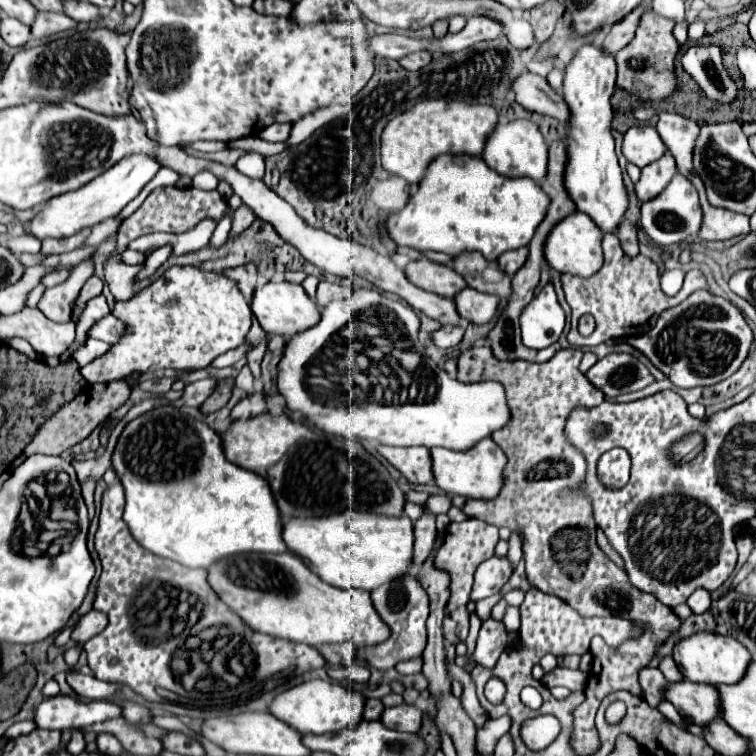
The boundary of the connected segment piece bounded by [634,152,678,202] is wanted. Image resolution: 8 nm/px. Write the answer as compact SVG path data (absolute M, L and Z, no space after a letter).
M666 152L660 160L654 160L652 164L644 166L640 180L634 184L636 198L640 202L648 202L648 200L656 198L660 194L660 190L666 188L666 184L672 180L672 176L676 172L678 172L676 162L670 152Z

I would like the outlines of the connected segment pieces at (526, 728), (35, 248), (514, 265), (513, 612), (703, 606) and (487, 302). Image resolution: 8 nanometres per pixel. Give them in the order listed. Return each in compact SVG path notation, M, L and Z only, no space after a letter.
M554 716L528 718L526 724L522 726L522 740L524 746L528 746L530 750L544 750L554 742L558 732L560 732L560 722Z
M22 234L18 238L12 238L8 242L8 248L14 252L14 254L20 254L20 252L32 252L32 254L38 254L40 252L40 240L28 236L28 234Z
M518 248L518 250L512 250L512 252L504 252L498 256L498 266L508 274L508 276L514 276L522 264L526 262L528 258L528 248Z
M508 606L502 622L504 622L508 634L510 632L518 632L518 628L520 628L520 610L516 606Z
M698 588L698 590L686 600L686 604L690 606L692 614L702 614L702 612L706 612L706 610L710 608L710 592L704 590L704 588Z
M464 288L456 294L454 298L456 310L462 318L466 318L468 322L474 324L486 324L488 320L492 320L492 316L496 314L498 308L498 298L492 294L484 294L478 292L474 288Z

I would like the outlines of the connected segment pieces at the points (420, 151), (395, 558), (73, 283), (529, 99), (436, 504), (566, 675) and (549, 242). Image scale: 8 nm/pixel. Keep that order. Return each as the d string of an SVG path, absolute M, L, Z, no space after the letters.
M444 98L420 100L416 106L408 108L400 116L394 116L384 132L382 132L382 168L394 176L402 176L408 184L418 184L432 162L432 158L440 154L470 154L470 156L480 156L484 148L484 140L488 134L494 130L498 122L498 112L492 106L484 104L464 104L458 100L446 102Z
M340 512L324 518L296 518L284 522L284 544L318 576L336 588L374 590L384 582L408 574L414 530L408 516L376 516L372 512Z
M82 262L78 264L72 272L70 278L54 288L48 288L42 296L42 300L38 302L40 312L54 320L54 322L68 322L70 320L70 312L72 312L72 302L76 300L80 288L84 286L84 282L94 274L94 262Z
M526 72L524 76L518 76L512 82L512 92L516 96L516 102L530 112L546 114L560 122L566 122L570 116L562 96L554 92L546 82L546 78L542 76L536 76L530 72Z
M430 496L426 502L426 510L434 516L446 514L450 508L450 496Z
M558 666L554 672L544 674L542 684L548 686L549 689L552 686L566 686L566 688L570 688L574 692L574 690L584 690L586 688L586 680L588 680L588 676L584 672Z
M572 212L570 216L566 216L564 220L560 220L548 234L546 242L544 242L544 260L548 262L550 268L558 270L558 272L570 272L576 276L592 276L602 268L602 232L600 228L596 228L596 224L592 222L590 216L586 216L584 212Z

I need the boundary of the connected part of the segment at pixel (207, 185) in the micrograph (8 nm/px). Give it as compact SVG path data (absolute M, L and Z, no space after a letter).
M200 172L198 176L194 176L194 180L192 180L192 186L196 186L196 188L204 188L204 190L216 190L216 186L218 186L218 178L214 176L214 174L210 174L210 172Z

